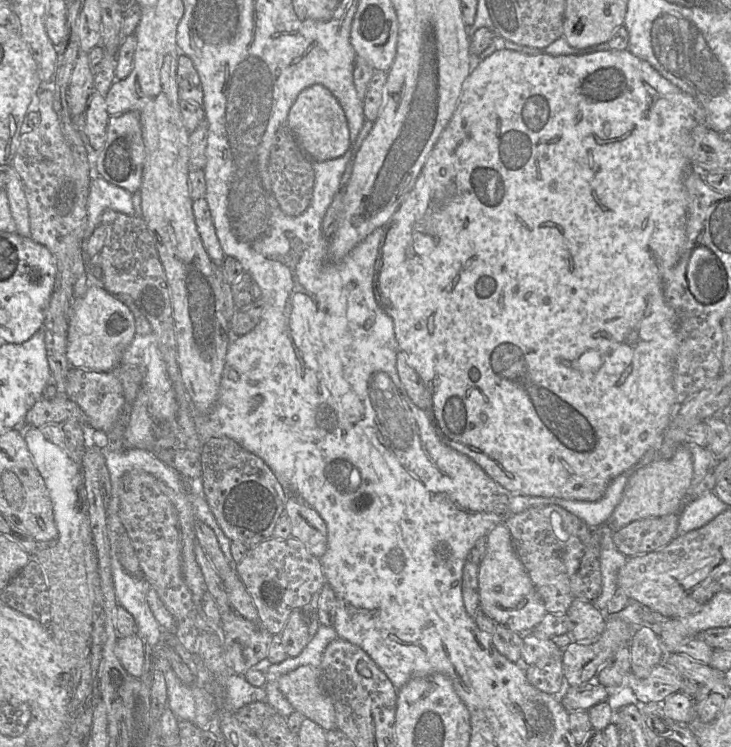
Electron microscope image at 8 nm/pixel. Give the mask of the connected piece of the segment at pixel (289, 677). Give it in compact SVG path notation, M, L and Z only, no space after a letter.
M305 665L282 675L278 688L296 712L312 720L324 731L336 729L333 702L321 684L319 668Z

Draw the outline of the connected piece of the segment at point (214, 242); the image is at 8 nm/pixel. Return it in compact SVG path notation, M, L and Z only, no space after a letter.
M206 199L193 200L193 214L204 248L214 264L222 264L225 254L216 235L215 226Z

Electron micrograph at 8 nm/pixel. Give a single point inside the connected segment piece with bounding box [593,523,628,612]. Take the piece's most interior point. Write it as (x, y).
(612, 560)

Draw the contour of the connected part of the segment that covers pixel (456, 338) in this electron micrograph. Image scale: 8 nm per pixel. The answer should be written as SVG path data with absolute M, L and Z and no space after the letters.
M497 49L474 65L463 84L456 110L428 156L412 191L389 221L379 227L383 228L383 237L374 280L374 294L381 309L392 322L399 350L405 353L408 363L429 389L428 413L437 433L447 446L472 459L509 494L597 501L603 497L613 479L636 466L650 449L659 451L664 432L677 406L673 388L673 367L678 348L677 319L673 309L664 300L662 287L664 275L674 266L686 237L688 197L684 178L692 169L688 159L692 145L691 132L702 124L706 124L706 113L699 102L629 51L600 50L578 55L529 55L514 50Z

